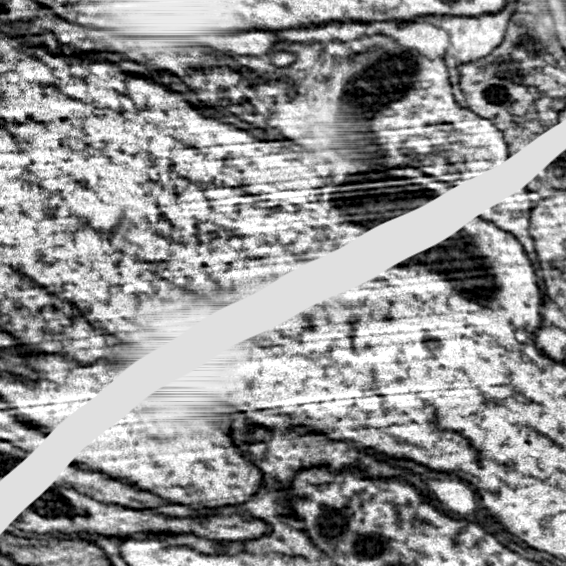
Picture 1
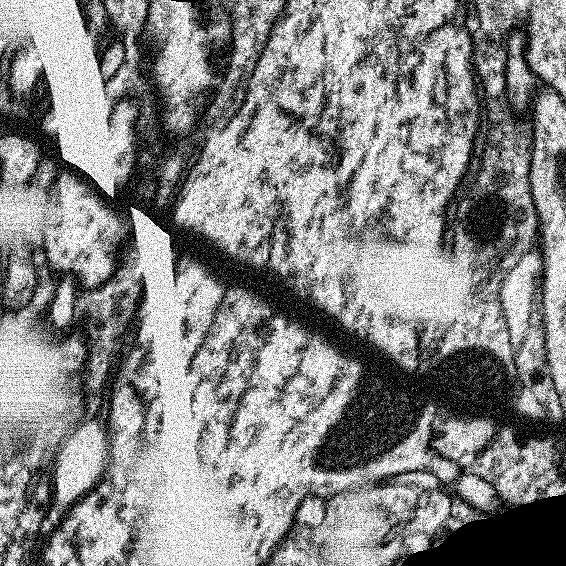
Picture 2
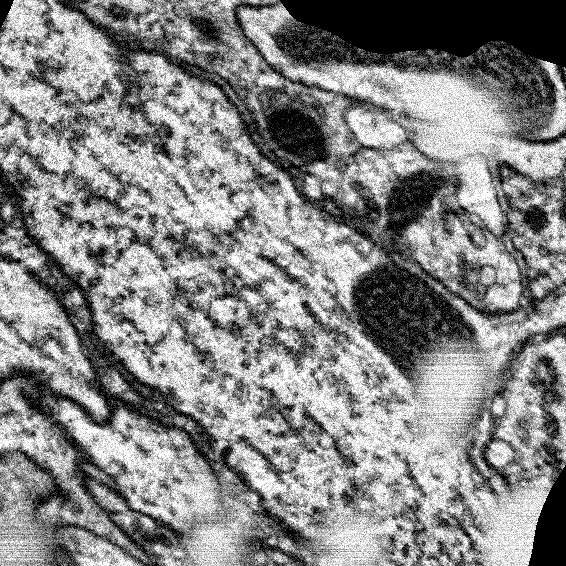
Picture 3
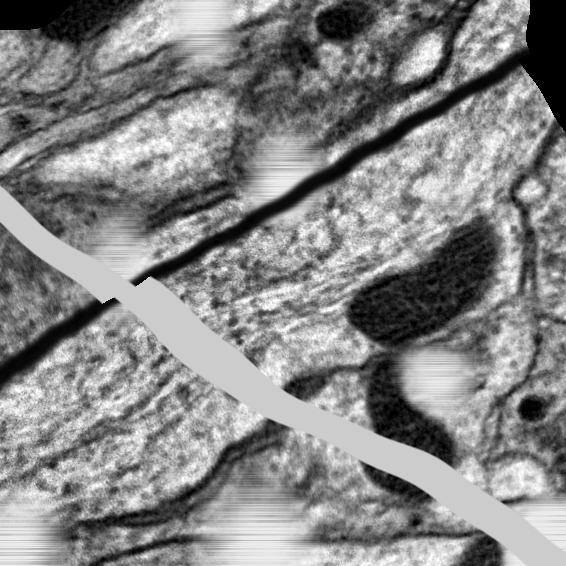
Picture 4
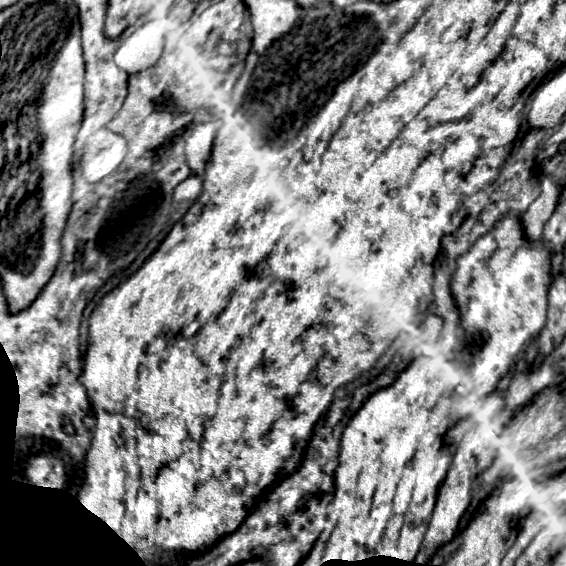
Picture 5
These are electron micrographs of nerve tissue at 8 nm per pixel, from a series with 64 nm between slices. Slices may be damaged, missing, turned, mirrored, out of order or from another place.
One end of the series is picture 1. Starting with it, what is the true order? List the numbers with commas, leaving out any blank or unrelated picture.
1, 4, 2, 3, 5

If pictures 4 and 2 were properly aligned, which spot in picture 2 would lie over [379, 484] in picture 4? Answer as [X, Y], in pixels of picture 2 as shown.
[498, 354]

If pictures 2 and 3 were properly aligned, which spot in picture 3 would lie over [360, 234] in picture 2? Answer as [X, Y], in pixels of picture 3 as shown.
[240, 225]

